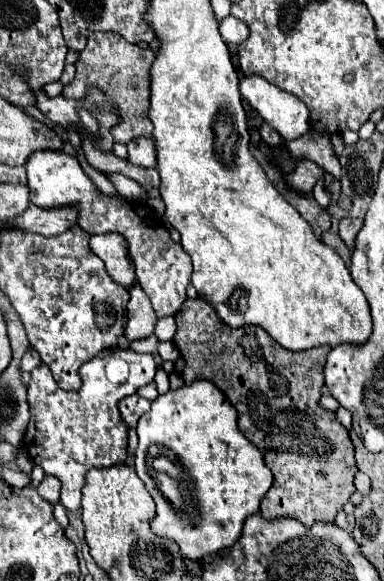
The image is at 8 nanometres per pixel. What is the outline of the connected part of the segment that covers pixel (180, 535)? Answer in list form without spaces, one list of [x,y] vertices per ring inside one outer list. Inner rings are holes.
[[[195,380],[195,384],[169,390],[151,404],[147,414],[139,418],[137,434],[139,446],[135,452],[135,470],[157,504],[157,516],[151,522],[153,532],[175,540],[181,554],[189,560],[201,560],[207,554],[233,546],[239,540],[245,518],[259,512],[261,498],[273,484],[273,474],[263,462],[261,450],[239,430],[237,410],[227,402],[225,394],[207,380]],[[151,444],[167,446],[181,460],[193,480],[193,498],[197,504],[191,516],[181,516],[157,490],[147,462],[147,448]]]

